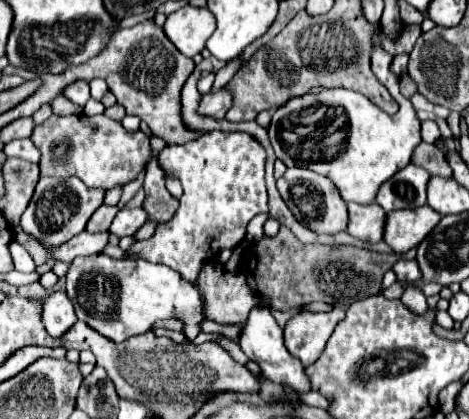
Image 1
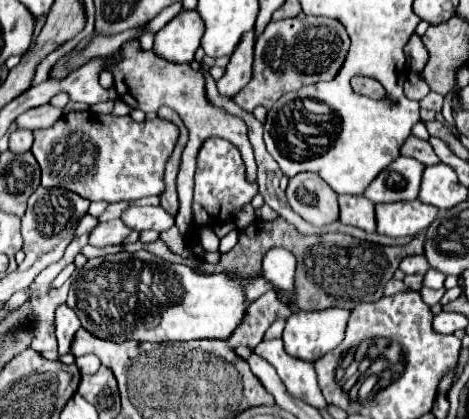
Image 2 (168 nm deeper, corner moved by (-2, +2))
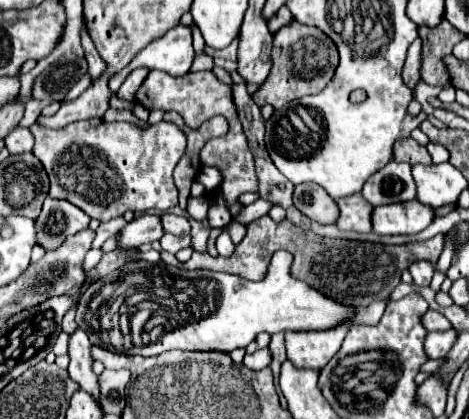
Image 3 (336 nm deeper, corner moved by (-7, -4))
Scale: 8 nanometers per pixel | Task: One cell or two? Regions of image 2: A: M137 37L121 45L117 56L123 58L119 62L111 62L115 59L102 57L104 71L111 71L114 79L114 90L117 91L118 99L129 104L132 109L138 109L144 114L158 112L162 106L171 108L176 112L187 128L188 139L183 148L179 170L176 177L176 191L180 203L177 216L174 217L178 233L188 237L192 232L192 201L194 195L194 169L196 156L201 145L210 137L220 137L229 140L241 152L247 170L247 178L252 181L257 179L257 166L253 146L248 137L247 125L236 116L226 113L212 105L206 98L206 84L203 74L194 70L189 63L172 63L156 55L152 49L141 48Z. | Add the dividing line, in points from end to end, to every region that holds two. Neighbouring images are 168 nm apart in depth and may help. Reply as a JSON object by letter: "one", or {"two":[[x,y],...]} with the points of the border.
{"A":"one"}

